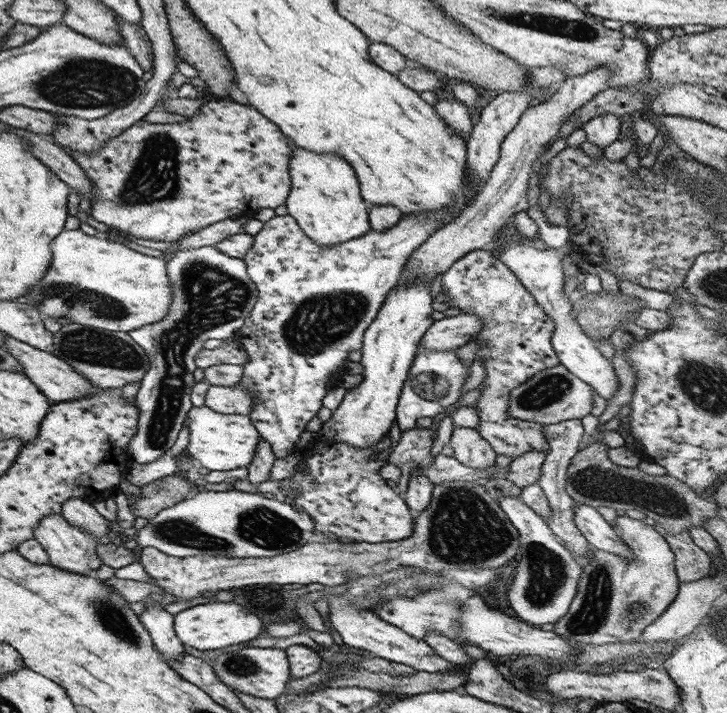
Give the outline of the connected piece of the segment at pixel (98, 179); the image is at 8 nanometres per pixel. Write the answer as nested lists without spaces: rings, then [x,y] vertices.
[[[221,98],[206,99],[204,105],[200,105],[198,112],[188,117],[186,121],[177,123],[156,124],[142,121],[136,121],[132,126],[124,129],[121,134],[114,136],[114,139],[104,143],[102,150],[90,151],[84,153],[80,151],[72,151],[70,147],[62,148],[66,151],[86,172],[86,176],[90,178],[90,182],[94,184],[91,198],[91,215],[102,224],[108,227],[116,228],[136,236],[136,238],[144,238],[144,240],[164,240],[164,242],[172,242],[182,238],[188,232],[196,232],[199,228],[203,229],[211,224],[226,218],[248,218],[252,219],[256,216],[261,208],[278,208],[281,204],[285,204],[291,189],[290,171],[288,171],[288,162],[292,156],[292,144],[286,138],[271,120],[268,120],[261,112],[248,105],[237,103],[236,101],[226,101]]]

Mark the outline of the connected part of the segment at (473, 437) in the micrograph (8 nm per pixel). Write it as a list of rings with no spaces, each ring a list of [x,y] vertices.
[[[454,426],[449,444],[454,450],[453,457],[468,468],[480,470],[496,464],[496,452],[475,428]]]

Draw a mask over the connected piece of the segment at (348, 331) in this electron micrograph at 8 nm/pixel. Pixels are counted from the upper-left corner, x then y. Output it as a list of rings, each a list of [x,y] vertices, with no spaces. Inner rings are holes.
[[[428,212],[427,214],[416,214],[416,216],[401,216],[401,221],[394,226],[394,228],[386,228],[384,232],[376,232],[376,230],[368,230],[364,236],[354,238],[354,240],[346,240],[342,244],[334,244],[334,246],[318,246],[314,244],[311,238],[306,236],[306,233],[299,227],[295,218],[290,215],[274,216],[268,222],[263,224],[262,229],[254,236],[252,246],[246,251],[246,255],[242,258],[246,264],[246,272],[249,274],[252,282],[258,290],[258,298],[256,304],[251,310],[248,318],[244,322],[244,326],[235,332],[232,337],[238,342],[241,342],[243,348],[247,353],[247,362],[243,367],[243,378],[240,384],[243,384],[250,393],[252,393],[253,400],[255,400],[254,409],[248,414],[249,418],[255,424],[256,430],[260,433],[261,438],[264,438],[274,452],[275,458],[286,458],[295,451],[300,434],[304,432],[306,425],[315,417],[319,410],[323,407],[321,402],[326,394],[340,383],[341,377],[344,375],[344,365],[348,362],[348,354],[351,351],[361,351],[364,331],[372,324],[374,318],[378,314],[388,292],[393,290],[395,284],[398,282],[398,277],[402,274],[402,269],[406,266],[410,254],[422,245],[436,229],[444,226],[444,219],[446,219],[448,212]]]

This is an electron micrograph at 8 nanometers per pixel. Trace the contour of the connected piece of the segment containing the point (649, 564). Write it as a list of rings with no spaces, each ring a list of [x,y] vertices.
[[[628,515],[617,516],[615,521],[617,528],[622,530],[618,537],[634,551],[636,558],[632,562],[626,562],[626,558],[622,556],[594,548],[594,556],[582,562],[578,592],[568,612],[558,620],[553,630],[555,634],[568,638],[572,643],[602,646],[610,642],[636,641],[678,595],[680,582],[675,572],[675,556],[664,536],[654,526],[645,524],[642,520],[632,519]]]

